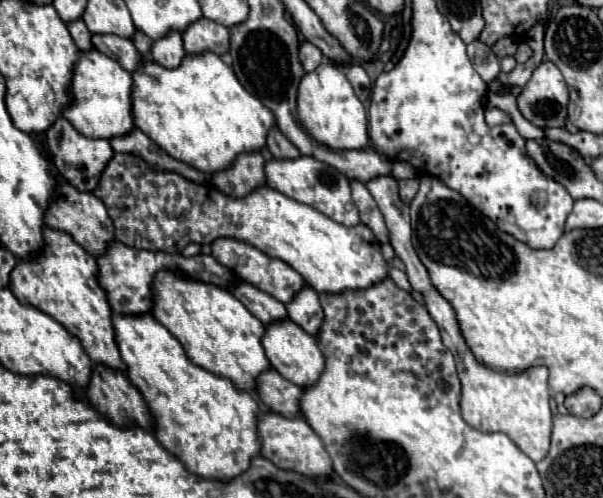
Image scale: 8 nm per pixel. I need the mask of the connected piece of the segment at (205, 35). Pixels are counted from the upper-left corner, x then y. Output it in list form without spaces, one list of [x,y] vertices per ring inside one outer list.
[[[201,18],[183,32],[187,54],[213,52],[217,56],[229,52],[229,30],[213,20]]]

